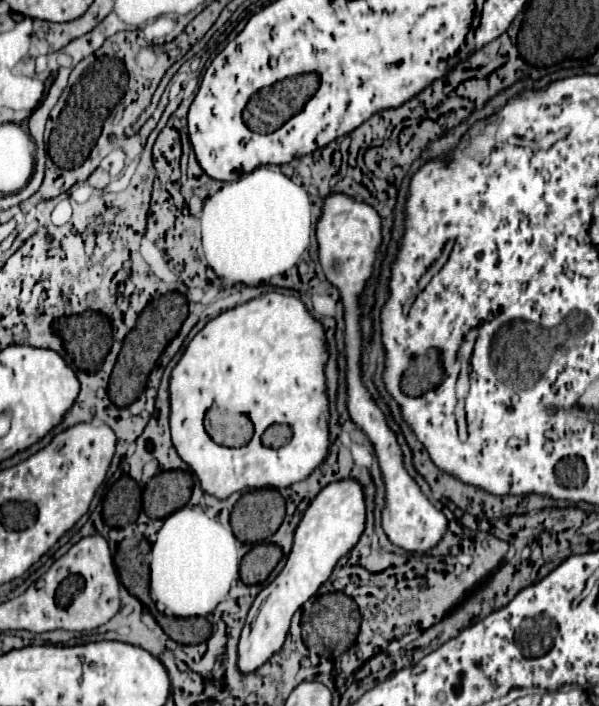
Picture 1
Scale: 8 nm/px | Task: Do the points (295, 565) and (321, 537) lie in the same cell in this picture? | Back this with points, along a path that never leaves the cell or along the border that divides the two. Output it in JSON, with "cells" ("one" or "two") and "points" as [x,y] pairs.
{"cells":"one","points":[[304,548]]}

